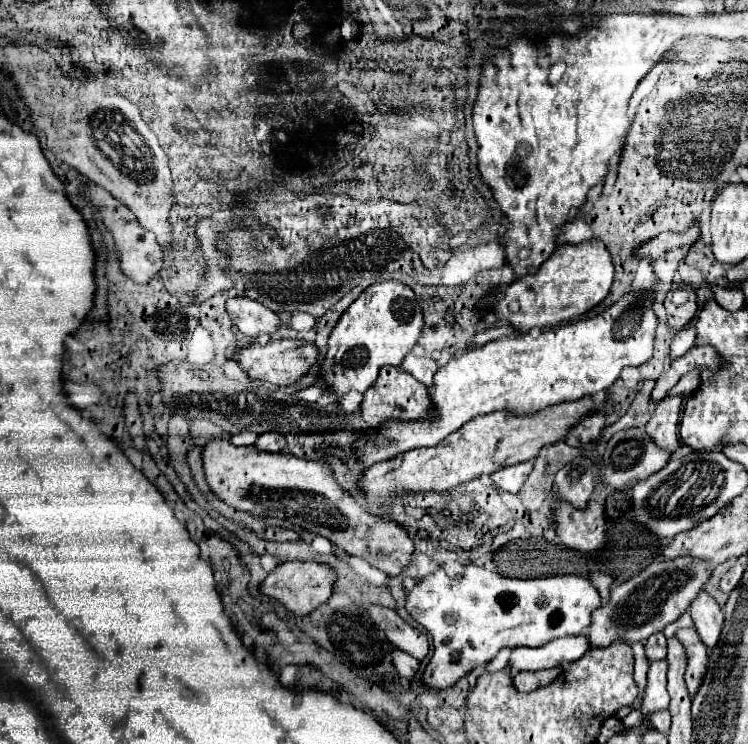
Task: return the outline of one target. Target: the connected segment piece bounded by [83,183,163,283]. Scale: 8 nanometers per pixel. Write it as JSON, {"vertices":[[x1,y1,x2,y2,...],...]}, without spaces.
{"vertices":[[87,183,87,185,83,185,83,191,89,197,89,201,93,205,97,205,99,215,103,217,103,223,113,233,117,249,119,249,119,257,121,257,121,267,123,267,125,275,129,279,133,279,135,283,149,283,163,269,163,253,161,253,161,247,155,243,155,235,145,231,137,223,135,215,131,215,131,211,123,203,119,203,107,189,103,189,95,183]]}

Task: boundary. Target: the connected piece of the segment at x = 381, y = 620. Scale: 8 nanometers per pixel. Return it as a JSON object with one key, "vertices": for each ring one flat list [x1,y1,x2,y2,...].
{"vertices":[[369,605,367,611,369,611,371,621,385,631,387,639,397,649,407,651,409,655,413,655,419,661,425,659,425,655,429,653,429,643,427,643,427,635,423,631,419,631,413,625,409,625,393,609,379,607,379,605]]}

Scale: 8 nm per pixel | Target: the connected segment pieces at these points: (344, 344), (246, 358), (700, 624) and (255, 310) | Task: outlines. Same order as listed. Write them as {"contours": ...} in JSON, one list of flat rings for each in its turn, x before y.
{"contours":[[[379,281,369,285,341,315,331,337,325,363,321,365,323,385,335,395,347,391,365,393,385,365,401,365,423,331,423,315,415,293,399,281]],[[291,339,291,341,271,341,267,345,259,345,253,343,251,347,239,349,239,365,241,369,247,373,247,377,251,381,259,381,259,383,273,383,273,385,291,385,295,383,299,377,303,377,315,363,319,357,319,349,313,343,307,341,299,341,299,339]],[[701,591,697,595,697,599,691,603,689,611,691,611,691,617,695,621,695,631,699,633,701,641,709,649,715,649,721,629,723,629,721,607,713,601,713,597,709,597,705,591]],[[243,297,228,298,226,311,237,329,246,336,259,337,271,335,279,329,281,321,277,313,267,309,261,303]]]}

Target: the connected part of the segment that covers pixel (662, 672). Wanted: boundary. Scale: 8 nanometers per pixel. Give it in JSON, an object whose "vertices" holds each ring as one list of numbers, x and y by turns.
{"vertices":[[653,661,647,673,647,687,643,699,643,713,661,711,669,707,669,693,667,693,667,663]]}

